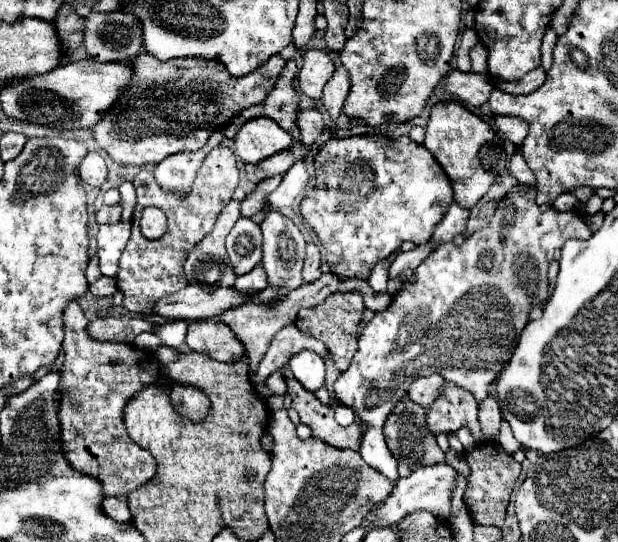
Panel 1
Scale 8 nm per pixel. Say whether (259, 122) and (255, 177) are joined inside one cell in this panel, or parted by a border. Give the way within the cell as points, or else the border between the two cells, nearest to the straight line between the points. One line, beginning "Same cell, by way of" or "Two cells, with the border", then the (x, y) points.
Two cells, with the border (243, 164), (260, 163), (260, 161), (268, 159), (268, 157), (272, 157), (272, 155), (275, 155), (276, 153), (281, 153), (290, 150)

